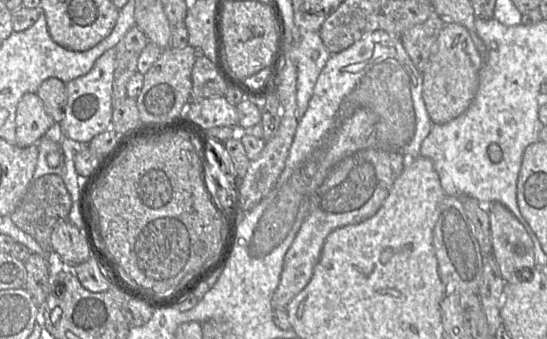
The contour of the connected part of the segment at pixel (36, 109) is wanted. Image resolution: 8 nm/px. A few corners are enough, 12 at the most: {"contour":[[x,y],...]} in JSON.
{"contour":[[36,93],[16,110],[16,145],[37,143],[55,124]]}

